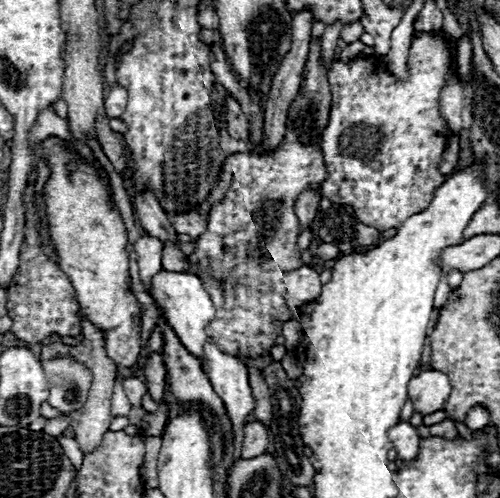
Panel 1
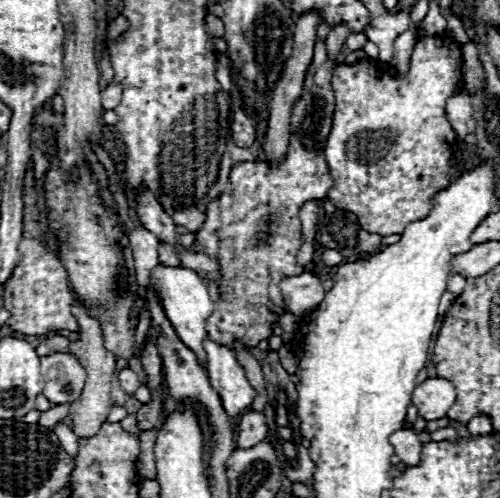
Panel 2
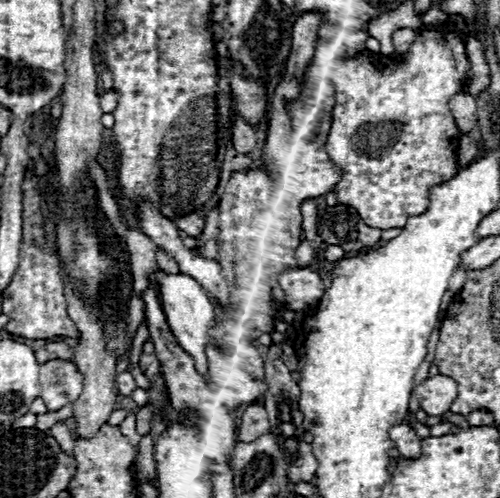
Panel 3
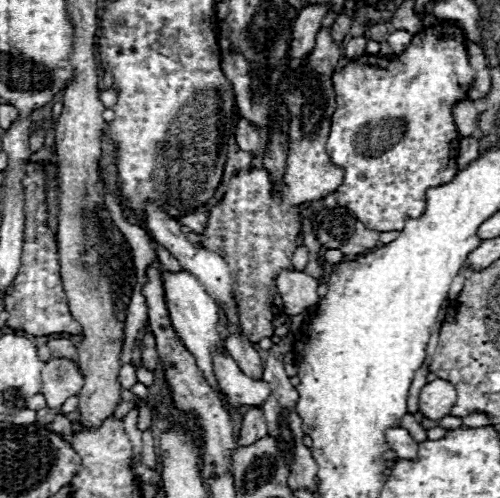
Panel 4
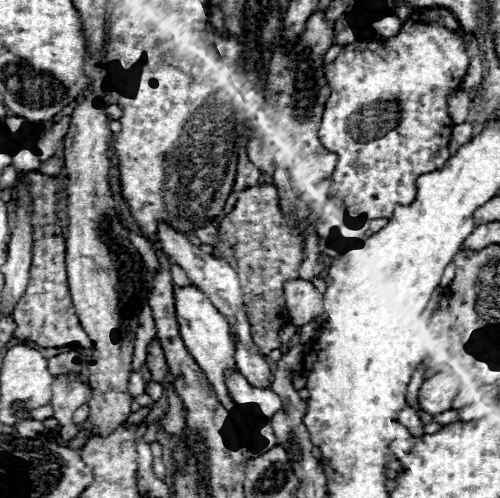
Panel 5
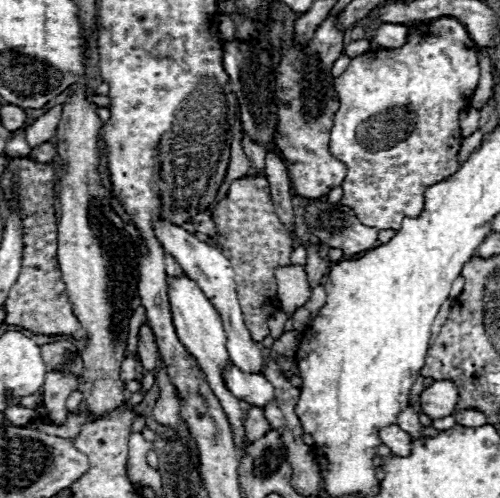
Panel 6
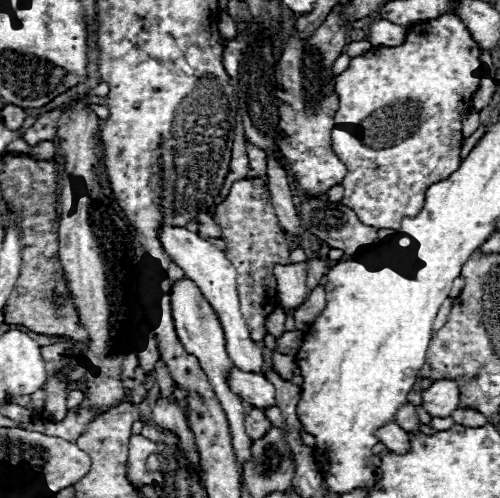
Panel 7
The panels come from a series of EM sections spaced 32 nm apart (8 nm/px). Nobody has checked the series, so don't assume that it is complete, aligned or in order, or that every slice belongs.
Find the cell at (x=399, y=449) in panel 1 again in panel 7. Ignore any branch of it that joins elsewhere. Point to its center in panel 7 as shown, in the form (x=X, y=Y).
(x=393, y=438)

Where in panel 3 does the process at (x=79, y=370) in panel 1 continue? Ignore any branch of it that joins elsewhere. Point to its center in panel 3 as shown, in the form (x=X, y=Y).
(x=62, y=382)

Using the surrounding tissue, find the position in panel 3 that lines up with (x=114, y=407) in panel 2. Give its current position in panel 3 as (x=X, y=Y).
(x=113, y=411)

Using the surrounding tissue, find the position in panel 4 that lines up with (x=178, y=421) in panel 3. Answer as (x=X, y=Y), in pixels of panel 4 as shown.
(x=179, y=417)

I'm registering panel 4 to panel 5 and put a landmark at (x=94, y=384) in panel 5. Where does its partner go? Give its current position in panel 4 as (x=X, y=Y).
(x=86, y=372)

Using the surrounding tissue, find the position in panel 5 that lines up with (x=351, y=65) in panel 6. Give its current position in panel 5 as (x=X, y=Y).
(x=343, y=53)

